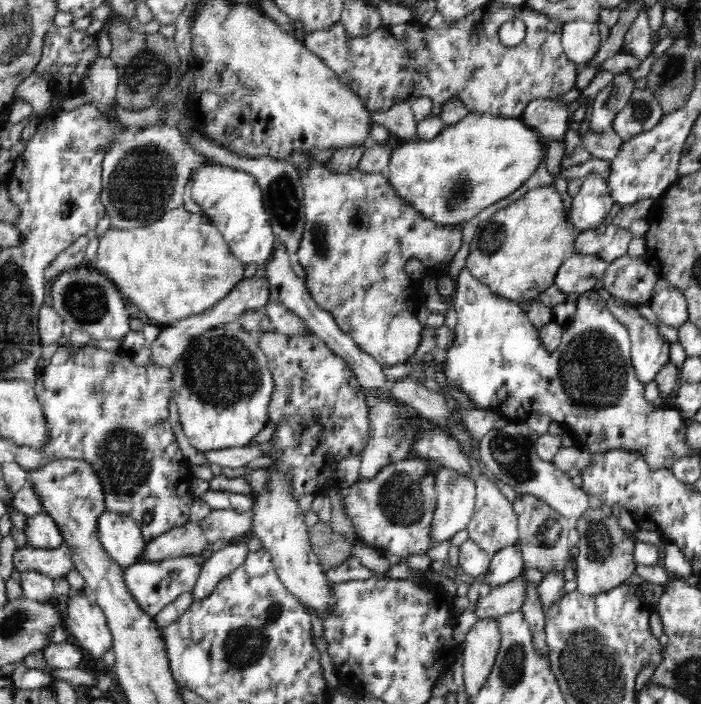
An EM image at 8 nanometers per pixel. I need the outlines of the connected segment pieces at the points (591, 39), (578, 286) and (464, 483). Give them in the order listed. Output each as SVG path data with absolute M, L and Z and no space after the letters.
M577 20L565 22L562 25L563 51L572 62L585 67L596 56L602 42L598 24Z
M575 253L560 266L555 276L555 285L568 294L582 294L594 288L608 266L608 263L595 255Z
M443 467L435 475L437 503L431 522L432 546L467 528L475 511L475 483L458 469Z

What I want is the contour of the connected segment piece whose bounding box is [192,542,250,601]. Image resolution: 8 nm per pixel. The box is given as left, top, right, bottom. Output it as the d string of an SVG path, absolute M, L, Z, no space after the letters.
M241 542L229 543L224 548L213 552L203 562L202 572L192 589L194 601L203 600L214 592L222 578L234 572L241 564L244 564L246 555L249 552L247 545Z

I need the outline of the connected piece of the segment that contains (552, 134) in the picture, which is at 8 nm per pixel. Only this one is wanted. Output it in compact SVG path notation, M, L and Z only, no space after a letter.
M538 98L528 102L520 120L528 127L536 129L544 138L562 141L569 130L568 104L556 99Z

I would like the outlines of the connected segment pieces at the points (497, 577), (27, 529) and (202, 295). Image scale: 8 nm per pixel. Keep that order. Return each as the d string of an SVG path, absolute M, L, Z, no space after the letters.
M518 542L491 555L490 564L483 582L491 586L512 582L512 580L520 577L523 568L526 568L526 566Z
M42 512L29 516L25 523L23 532L28 547L52 550L63 544L63 536L49 514Z
M183 207L170 210L150 226L106 230L95 258L94 270L108 277L125 300L136 306L136 311L144 312L150 323L160 327L213 307L244 279L245 265L230 253L223 234L204 214L190 213Z

